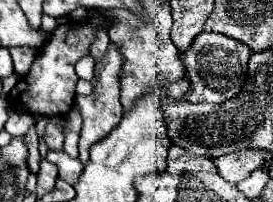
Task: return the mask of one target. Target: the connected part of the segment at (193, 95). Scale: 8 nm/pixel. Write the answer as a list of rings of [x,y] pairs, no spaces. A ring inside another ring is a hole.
[[[201,32],[193,40],[189,50],[181,54],[185,72],[191,78],[191,88],[185,100],[209,102],[209,104],[223,104],[227,100],[233,100],[245,84],[249,56],[251,56],[251,48],[245,46],[243,42],[237,42],[235,38],[229,38],[225,34],[215,34],[215,32]]]

